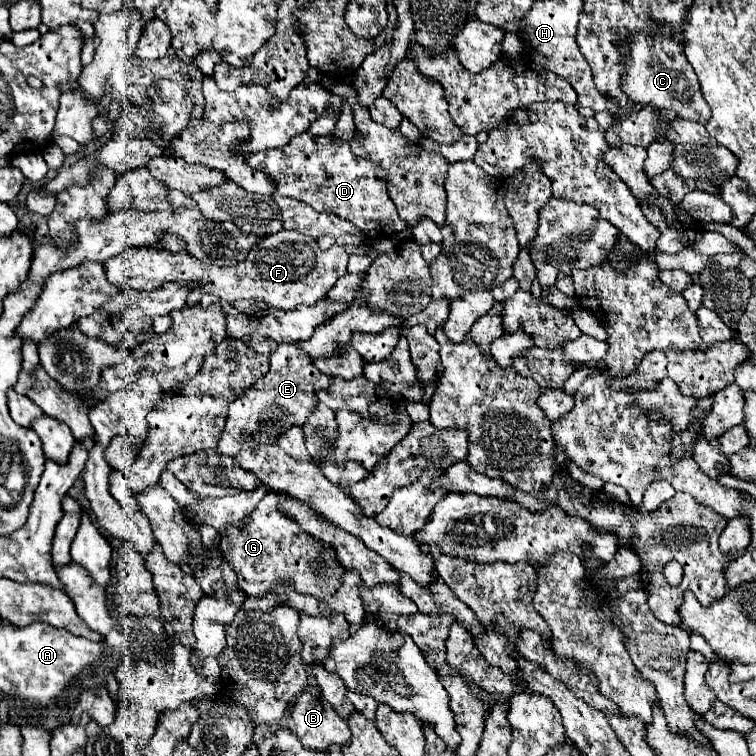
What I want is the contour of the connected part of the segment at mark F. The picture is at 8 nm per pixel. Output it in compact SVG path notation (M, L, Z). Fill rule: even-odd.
M279 230L259 240L259 244L255 244L247 258L235 268L221 268L216 264L205 264L185 252L175 254L147 246L127 248L119 256L111 256L105 262L105 268L107 278L119 290L155 290L165 282L201 282L203 292L211 292L225 302L247 298L265 302L267 306L281 310L291 310L297 306L313 306L317 300L323 300L337 278L347 272L347 260L347 252L337 244L329 250L321 250L317 242L305 234L299 234L295 230Z

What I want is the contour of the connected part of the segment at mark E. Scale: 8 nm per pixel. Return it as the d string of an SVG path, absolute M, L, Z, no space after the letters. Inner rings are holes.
M279 344L279 348L271 354L269 372L229 404L227 424L217 446L219 452L235 456L235 452L239 452L239 436L243 436L243 428L247 428L247 432L255 432L255 440L263 440L263 444L275 444L275 436L279 436L283 428L301 426L303 420L311 416L311 408L317 404L315 392L325 384L331 384L331 380L331 376L315 368L303 348L295 344Z

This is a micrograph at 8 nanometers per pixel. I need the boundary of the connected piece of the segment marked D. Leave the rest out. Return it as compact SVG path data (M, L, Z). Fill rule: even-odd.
M305 132L295 136L285 148L255 152L247 160L251 168L261 170L275 180L281 196L307 202L317 212L337 214L363 232L371 232L375 238L391 238L395 232L407 228L407 222L401 222L397 208L387 194L383 170L375 162L355 156L349 142L343 142L337 136L311 136Z

